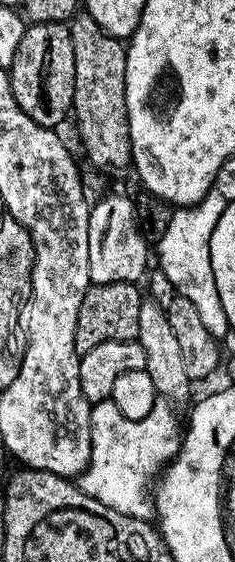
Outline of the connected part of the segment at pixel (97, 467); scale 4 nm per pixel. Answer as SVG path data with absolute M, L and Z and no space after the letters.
M113 400L93 403L90 408L90 463L82 471L76 485L88 496L100 500L100 504L116 508L116 512L133 518L149 519L152 514L150 481L157 474L159 477L163 467L173 462L182 445L183 431L180 426L178 430L178 418L173 409L175 407L169 401L160 400L152 412L148 412L148 416L130 420L124 417L120 408L116 408Z

